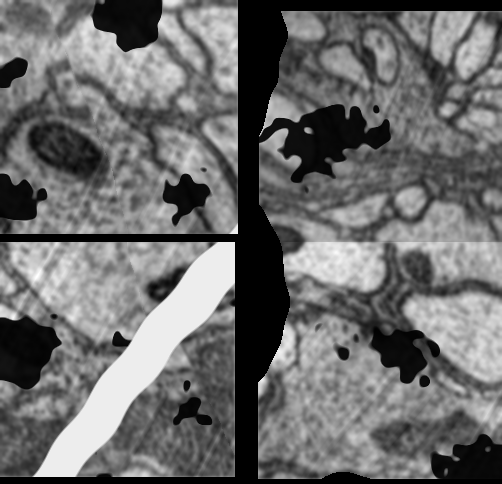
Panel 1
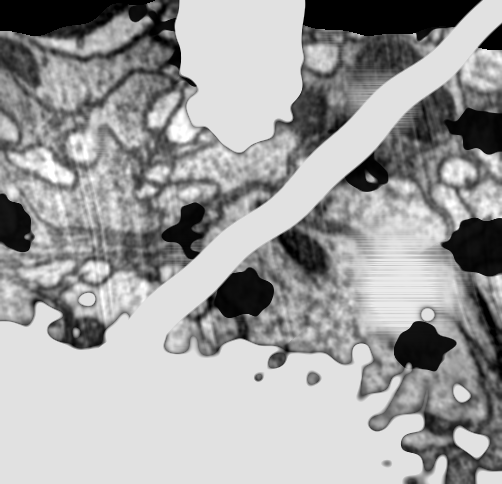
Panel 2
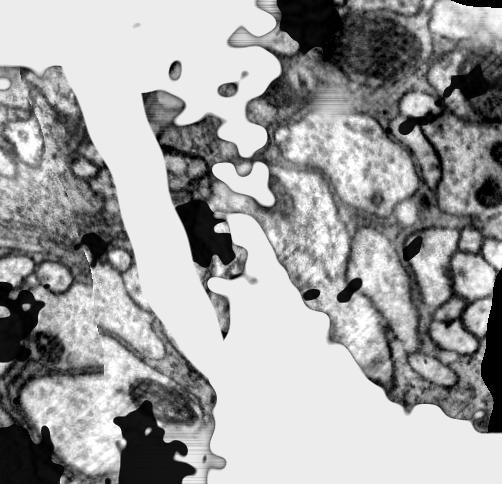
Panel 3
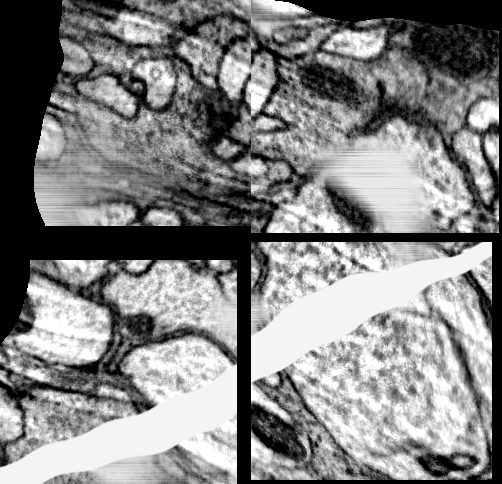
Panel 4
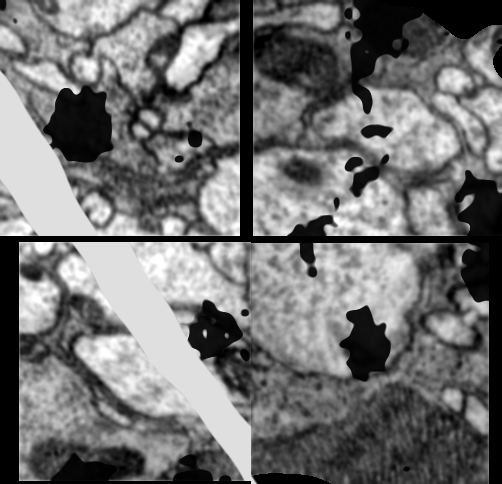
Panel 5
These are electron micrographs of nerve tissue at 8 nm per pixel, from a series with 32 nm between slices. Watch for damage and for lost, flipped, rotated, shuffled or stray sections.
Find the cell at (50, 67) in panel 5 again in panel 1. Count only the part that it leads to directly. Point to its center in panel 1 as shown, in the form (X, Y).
(341, 60)

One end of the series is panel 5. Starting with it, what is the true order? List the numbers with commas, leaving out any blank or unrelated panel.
5, 2, 3, 4, 1

